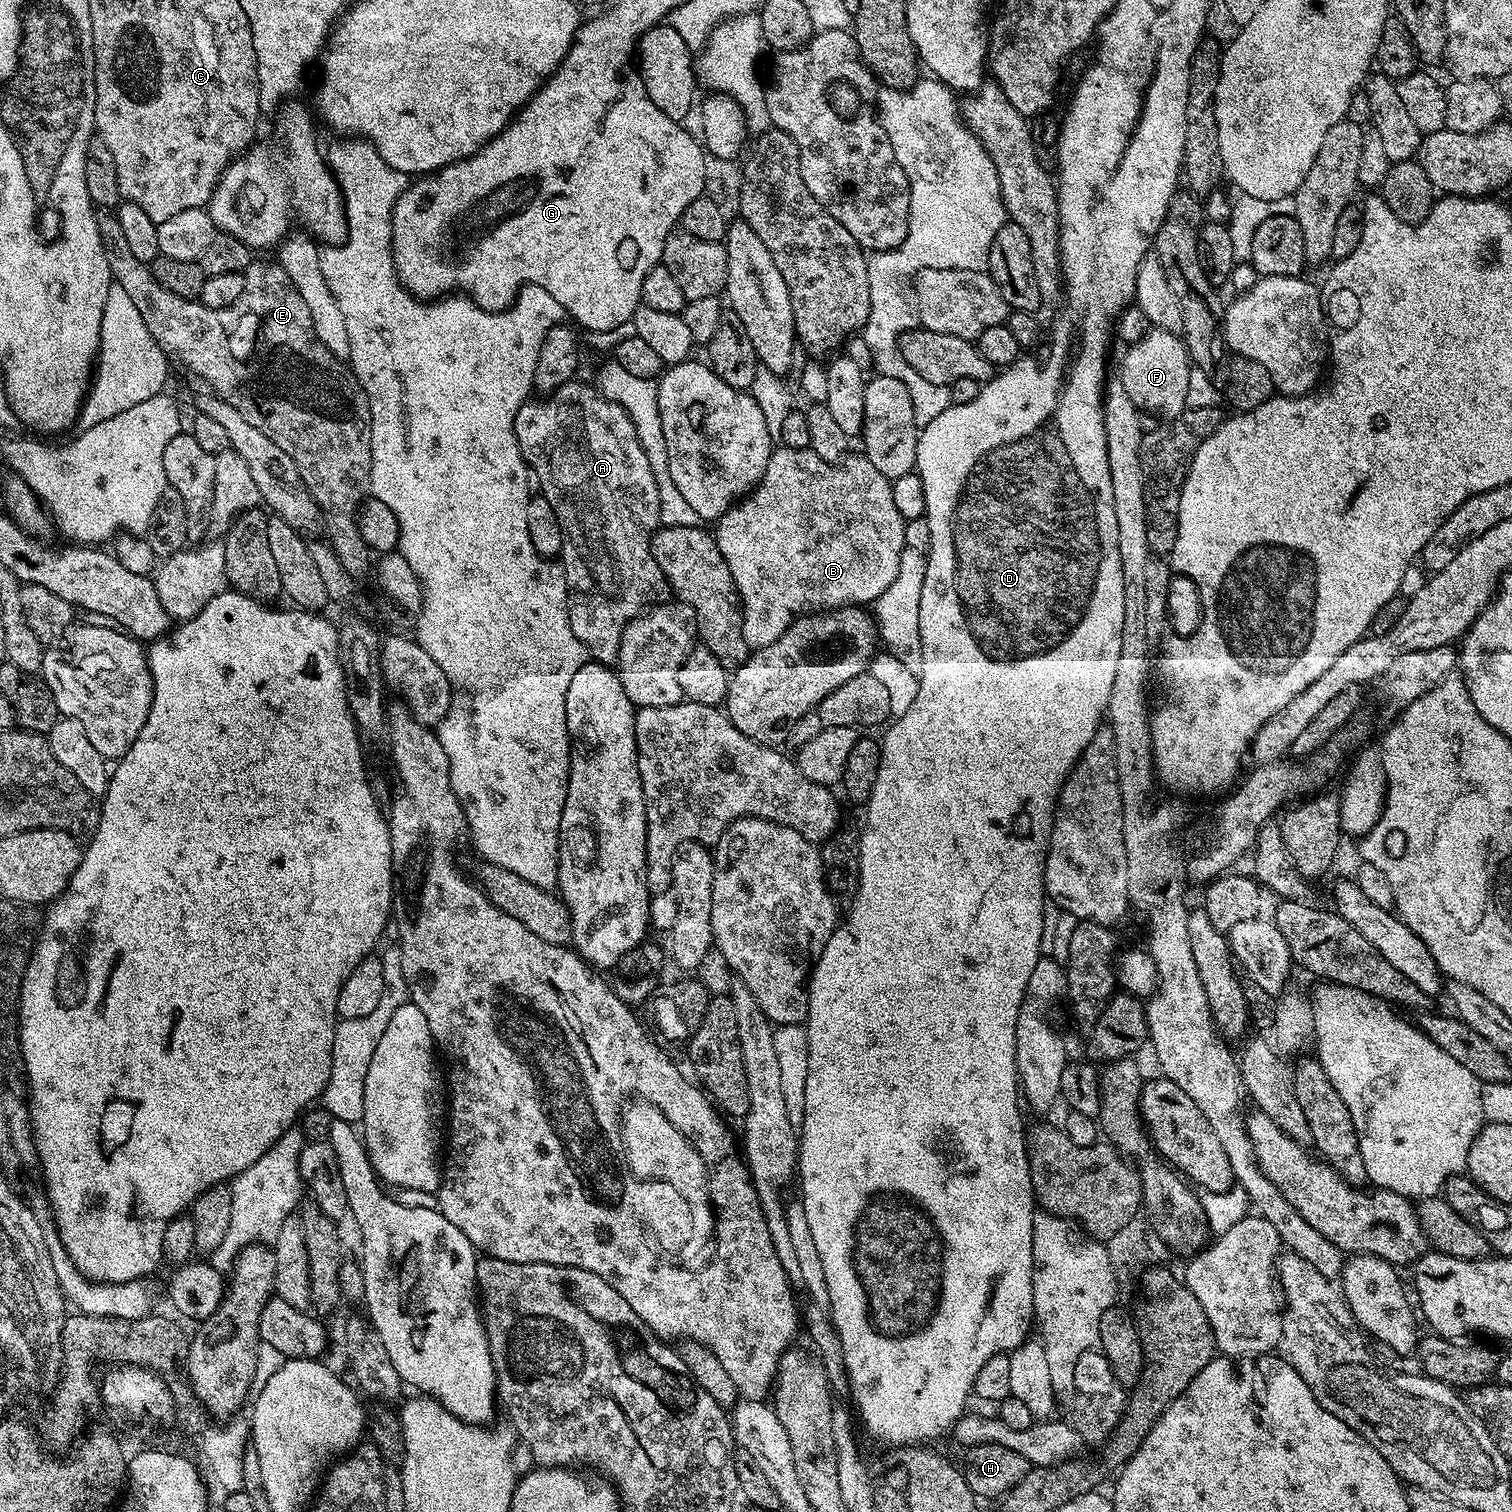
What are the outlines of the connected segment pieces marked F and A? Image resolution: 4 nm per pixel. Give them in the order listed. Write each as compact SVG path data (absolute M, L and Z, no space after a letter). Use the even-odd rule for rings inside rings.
M1157 328L1149 329L1147 335L1139 342L1129 345L1125 349L1126 354L1122 358L1118 379L1123 382L1123 389L1129 395L1137 408L1143 411L1158 412L1166 414L1171 418L1183 412L1187 407L1186 393L1189 370L1192 367L1188 357L1187 345L1173 332L1162 331Z
M577 378L571 380L569 384L563 384L557 392L547 393L543 399L540 399L544 401L529 399L516 412L514 434L518 438L518 446L522 450L524 461L528 463L531 475L535 479L536 476L540 479L539 491L546 498L546 502L550 502L550 507L554 510L554 518L558 518L558 526L562 530L562 546L558 560L564 566L564 577L568 587L570 630L574 630L574 638L578 638L578 642L586 646L589 657L595 663L612 666L616 663L620 635L624 627L641 612L661 603L662 598L667 597L670 592L668 579L662 574L652 553L652 533L662 524L662 484L654 478L654 470L650 470L650 458L646 458L646 450L642 450L636 427L627 410L618 402L604 397L596 386L591 383L583 384L582 380Z

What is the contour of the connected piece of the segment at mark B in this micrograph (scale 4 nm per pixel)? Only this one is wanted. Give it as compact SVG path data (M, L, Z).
M780 446L773 451L770 462L756 487L739 502L733 504L728 513L720 517L714 528L716 545L722 558L726 560L726 566L730 566L736 594L740 598L742 638L746 638L749 649L765 648L770 646L770 642L778 642L778 638L782 638L782 634L786 634L786 630L796 621L796 618L805 615L809 610L831 610L871 605L883 594L886 586L890 586L890 582L894 582L894 578L898 578L898 566L902 562L902 554L905 550L905 521L902 514L898 514L898 509L894 507L894 498L890 495L891 489L892 482L882 474L878 474L874 462L870 462L863 454L849 455L839 466L833 466L824 462L822 458L818 458L818 454L814 454L811 447L792 449Z

